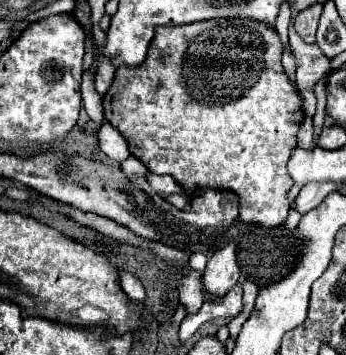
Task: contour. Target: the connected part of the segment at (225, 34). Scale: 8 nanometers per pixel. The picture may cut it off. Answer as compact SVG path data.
M215 19L215 21L199 21L191 25L175 25L175 27L157 27L155 37L149 45L147 57L141 65L137 67L127 67L121 65L115 73L115 79L109 87L109 91L103 97L103 107L105 107L105 119L127 139L131 155L137 157L151 173L155 175L171 175L185 193L189 195L201 195L211 191L223 191L231 189L241 195L243 203L243 217L241 221L253 221L259 223L265 231L271 231L275 227L281 227L287 221L289 213L289 201L287 201L287 191L291 189L291 179L287 177L287 161L291 151L297 145L297 131L303 121L303 111L299 107L299 93L297 89L289 83L283 65L281 65L281 53L283 45L275 29L267 29L267 25L259 25L255 21L235 21L235 19Z

